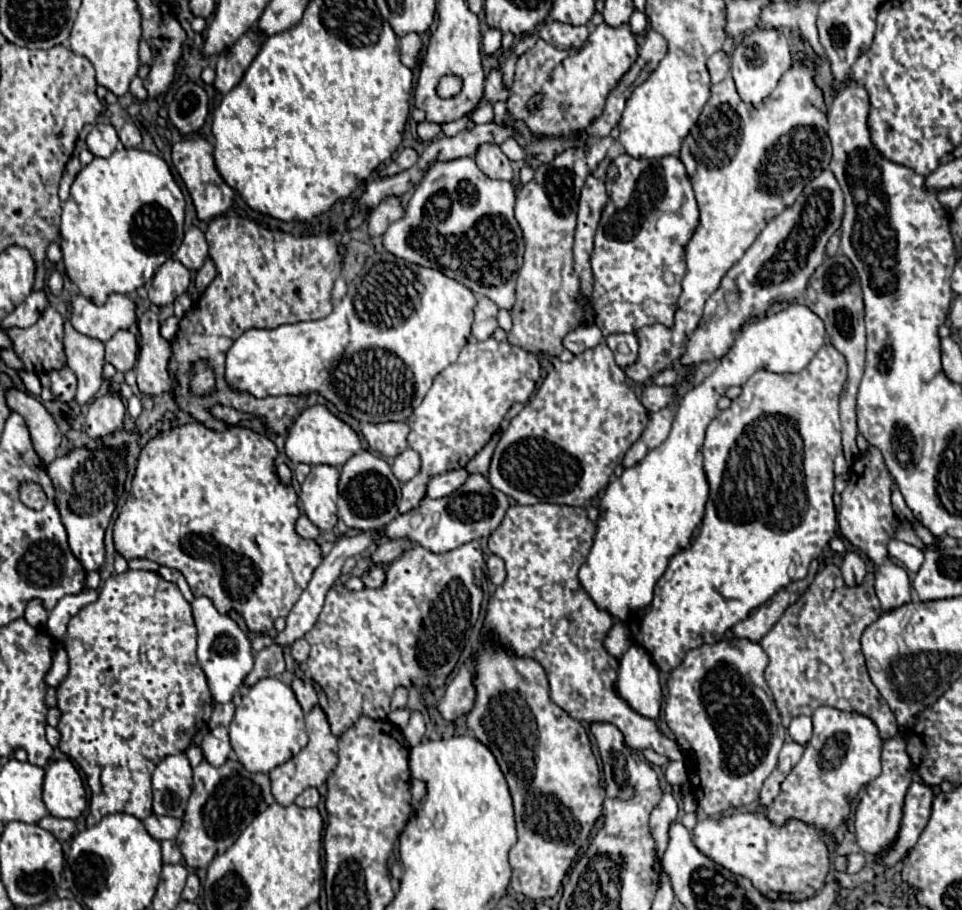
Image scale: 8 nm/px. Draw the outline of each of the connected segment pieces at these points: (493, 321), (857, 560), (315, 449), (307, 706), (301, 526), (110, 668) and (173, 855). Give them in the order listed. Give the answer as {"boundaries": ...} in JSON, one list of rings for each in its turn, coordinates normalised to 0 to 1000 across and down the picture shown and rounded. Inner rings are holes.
{"boundaries":[[[[500,325],[494,336],[494,354],[492,354],[492,369],[496,374],[506,374],[512,363],[517,360],[517,334],[508,327]]],[[[883,604],[878,609],[876,620],[874,620],[874,629],[876,629],[876,635],[878,635],[880,644],[891,644],[893,640],[897,640],[899,631],[901,631],[899,613],[891,604]]],[[[323,446],[323,448],[315,451],[313,457],[300,470],[300,477],[296,484],[296,499],[305,510],[311,510],[311,508],[321,510],[321,512],[342,510],[342,512],[354,514],[373,495],[375,495],[373,479],[367,475],[367,470],[363,466],[359,466],[357,462],[346,457],[340,451],[340,446]]],[[[307,745],[302,756],[305,756],[305,760],[307,760],[307,765],[309,765],[309,769],[311,769],[311,774],[313,774],[317,785],[321,785],[332,774],[330,760],[327,760],[327,756],[321,749],[315,749],[313,745]]],[[[313,567],[313,569],[309,571],[307,580],[309,580],[309,587],[315,589],[315,591],[325,591],[325,593],[330,593],[330,591],[334,589],[332,580],[330,580],[330,578],[319,569],[319,567]]],[[[134,626],[130,631],[117,631],[107,642],[107,646],[103,648],[101,662],[88,666],[80,677],[74,679],[74,684],[70,688],[68,714],[72,719],[72,741],[63,749],[63,754],[59,756],[59,767],[61,767],[59,778],[63,780],[63,791],[59,796],[59,802],[63,804],[61,824],[65,829],[70,829],[74,835],[78,835],[80,840],[99,840],[103,844],[105,866],[107,866],[109,875],[113,879],[117,879],[117,884],[122,884],[122,890],[138,895],[144,901],[151,901],[153,897],[159,895],[157,892],[157,851],[159,851],[161,842],[176,829],[192,826],[192,822],[196,822],[196,818],[201,815],[201,809],[215,798],[215,793],[219,789],[219,782],[221,782],[221,767],[219,767],[219,760],[217,760],[217,754],[215,754],[215,745],[213,745],[213,741],[211,741],[211,736],[209,736],[209,732],[205,727],[205,721],[203,721],[205,692],[203,692],[203,686],[201,686],[199,666],[188,655],[188,651],[186,651],[186,646],[182,642],[172,640],[161,629]]],[[[169,923],[167,932],[169,932],[169,947],[172,949],[186,949],[190,945],[190,938],[188,938],[182,923]]]]}

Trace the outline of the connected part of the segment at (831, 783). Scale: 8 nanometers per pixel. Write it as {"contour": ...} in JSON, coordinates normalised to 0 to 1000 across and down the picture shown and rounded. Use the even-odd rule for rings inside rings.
{"contour":[[[853,776],[845,785],[845,811],[837,818],[835,833],[831,840],[820,848],[820,853],[812,862],[810,875],[804,879],[801,888],[797,890],[797,899],[806,908],[816,908],[820,901],[833,901],[841,908],[845,908],[851,916],[866,916],[883,897],[885,881],[893,873],[895,866],[899,866],[905,857],[910,857],[916,851],[916,818],[912,798],[895,785],[876,785],[874,780]]]}

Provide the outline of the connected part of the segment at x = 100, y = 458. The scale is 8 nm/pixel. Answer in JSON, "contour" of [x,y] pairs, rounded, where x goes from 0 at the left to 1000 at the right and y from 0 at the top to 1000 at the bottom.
{"contour":[[[76,492],[68,501],[57,503],[49,512],[49,521],[57,534],[57,554],[63,565],[65,578],[72,587],[72,600],[76,609],[86,618],[88,626],[103,626],[109,620],[109,582],[122,558],[122,549],[128,543],[132,527],[132,492]]]}

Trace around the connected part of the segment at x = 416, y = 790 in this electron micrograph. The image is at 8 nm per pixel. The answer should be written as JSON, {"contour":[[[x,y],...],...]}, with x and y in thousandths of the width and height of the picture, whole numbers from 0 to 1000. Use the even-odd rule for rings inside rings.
{"contour":[[[427,857],[427,875],[429,875],[429,879],[427,879],[427,886],[429,886],[429,890],[433,890],[436,888],[436,884],[438,884],[438,879],[440,879],[440,875],[442,875],[442,864],[440,864],[440,859],[436,859],[436,857]]]}

